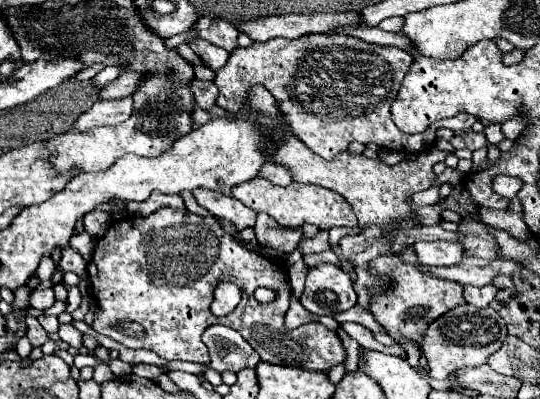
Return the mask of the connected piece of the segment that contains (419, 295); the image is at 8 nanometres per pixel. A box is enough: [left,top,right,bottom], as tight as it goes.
[369,256,465,350]

